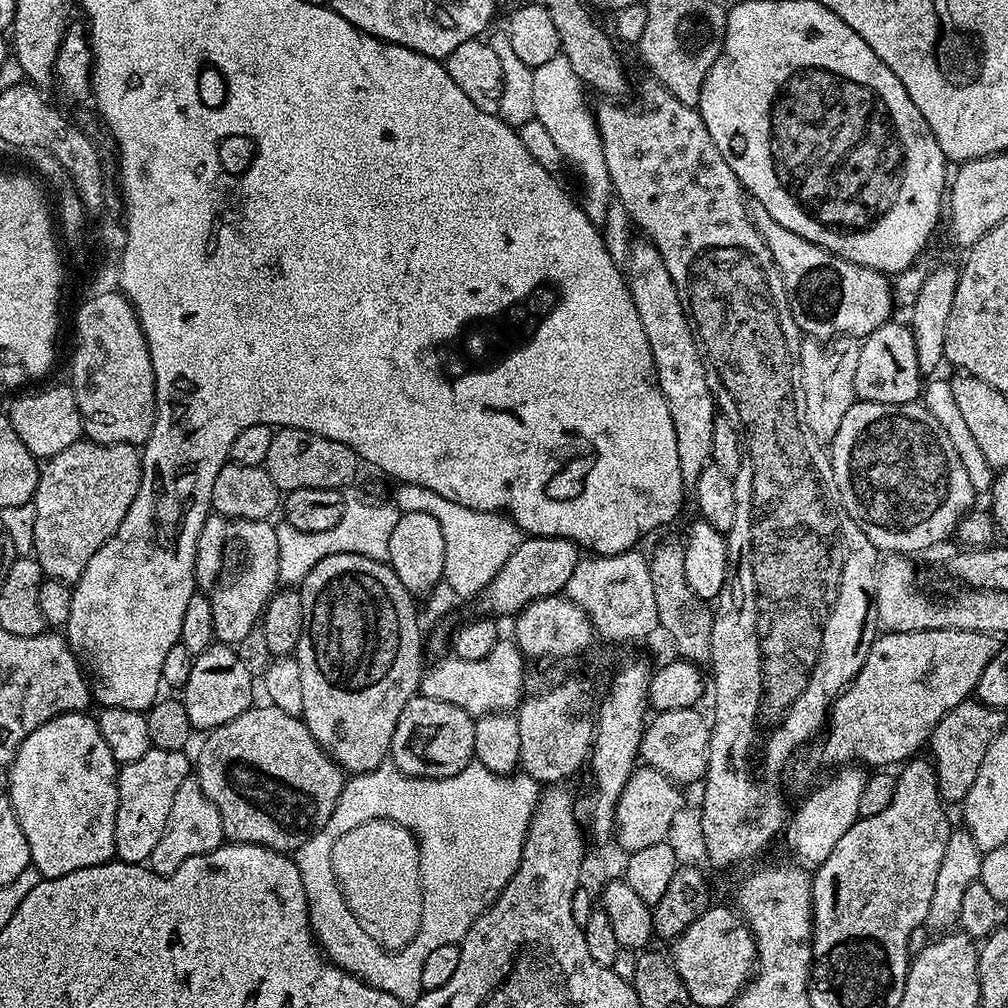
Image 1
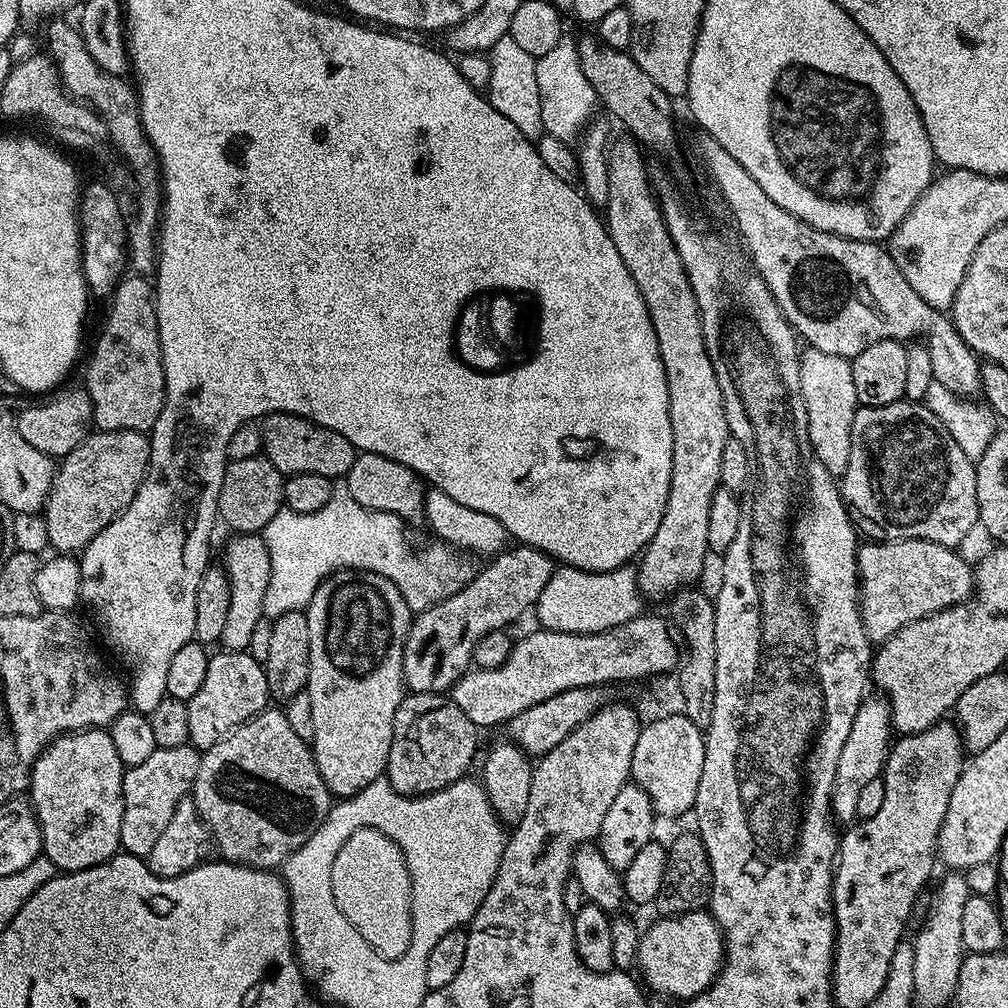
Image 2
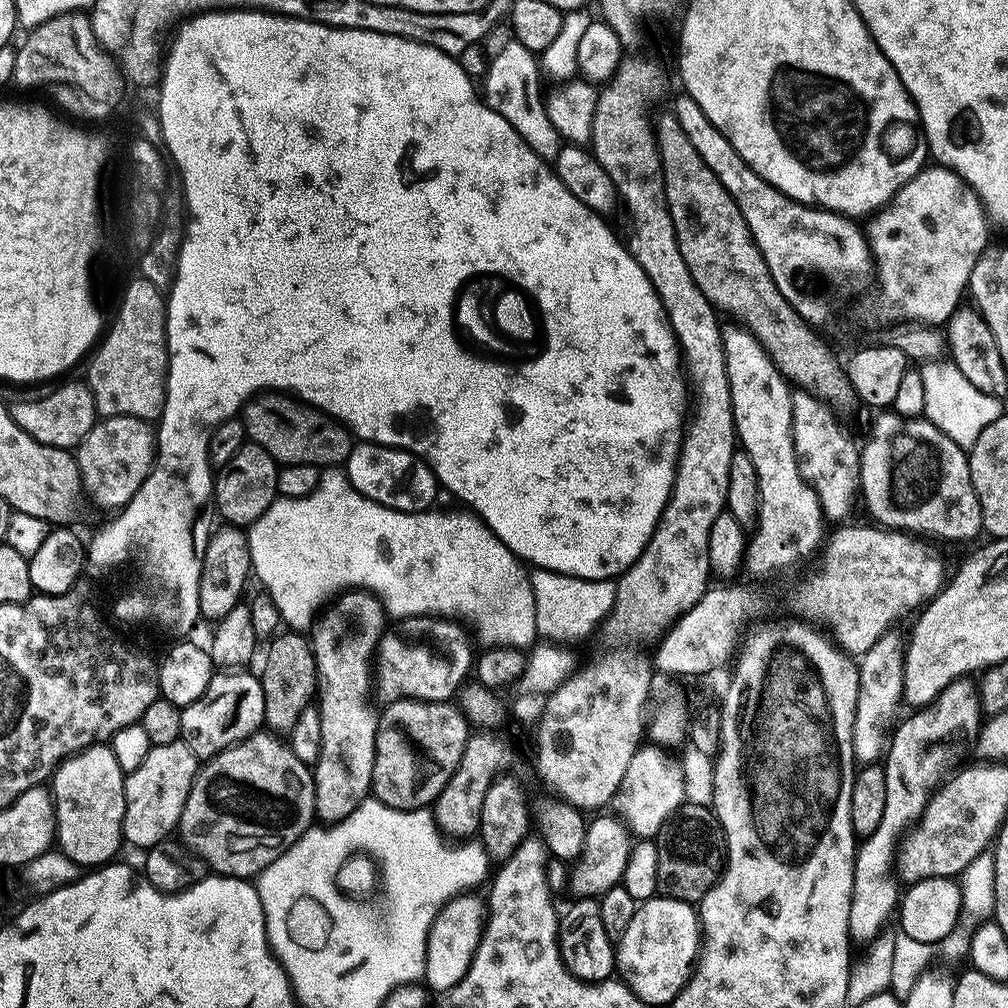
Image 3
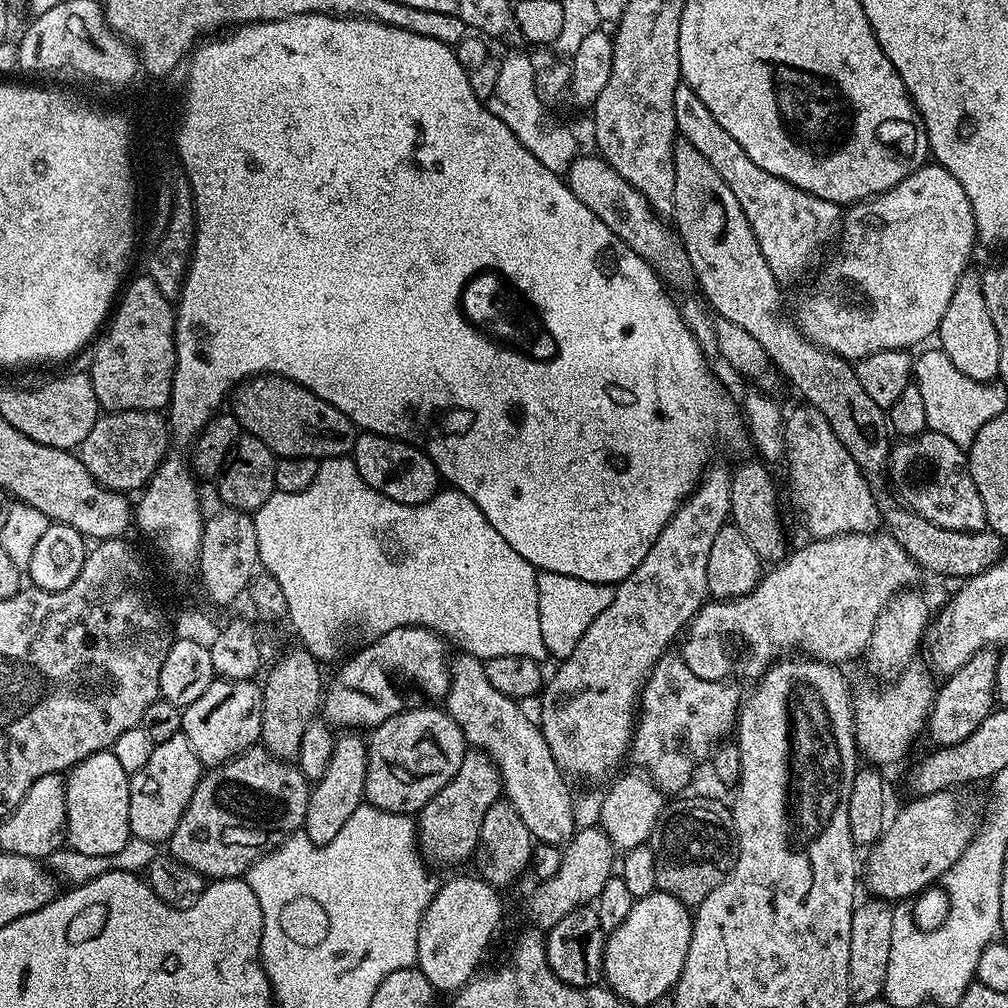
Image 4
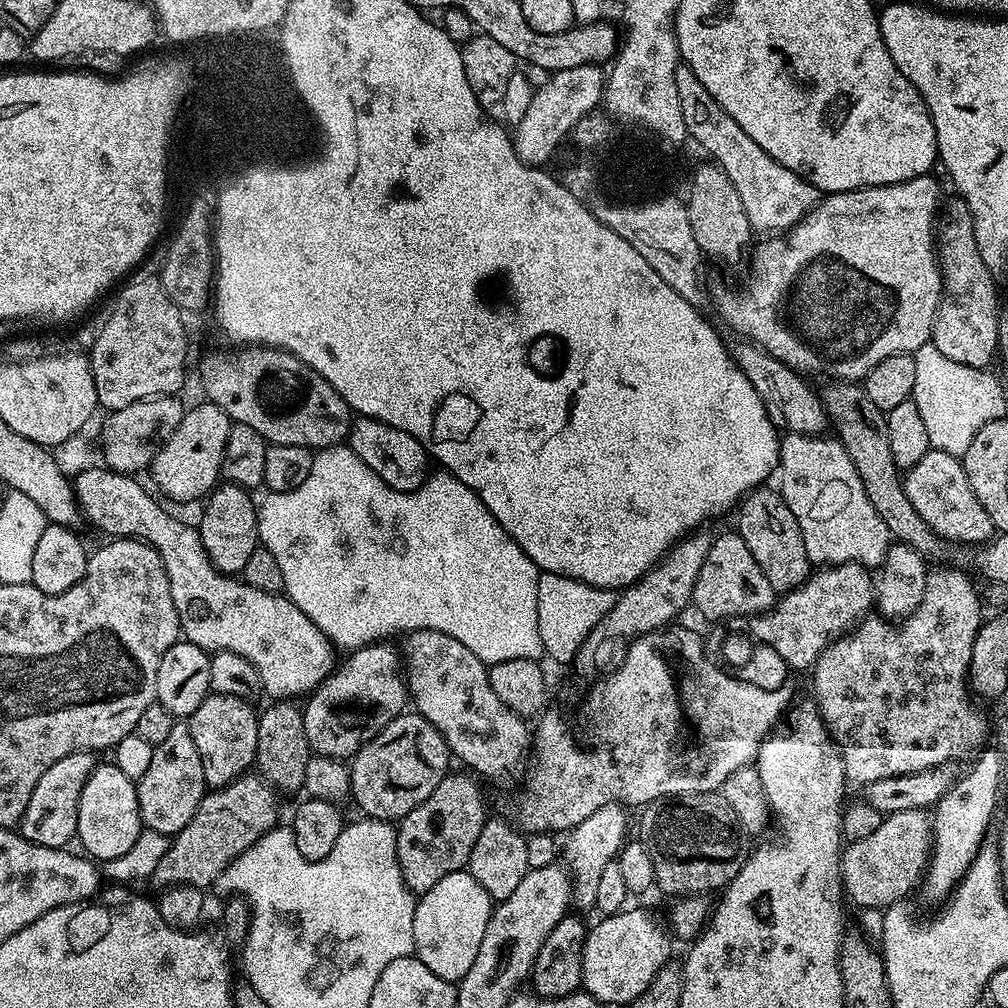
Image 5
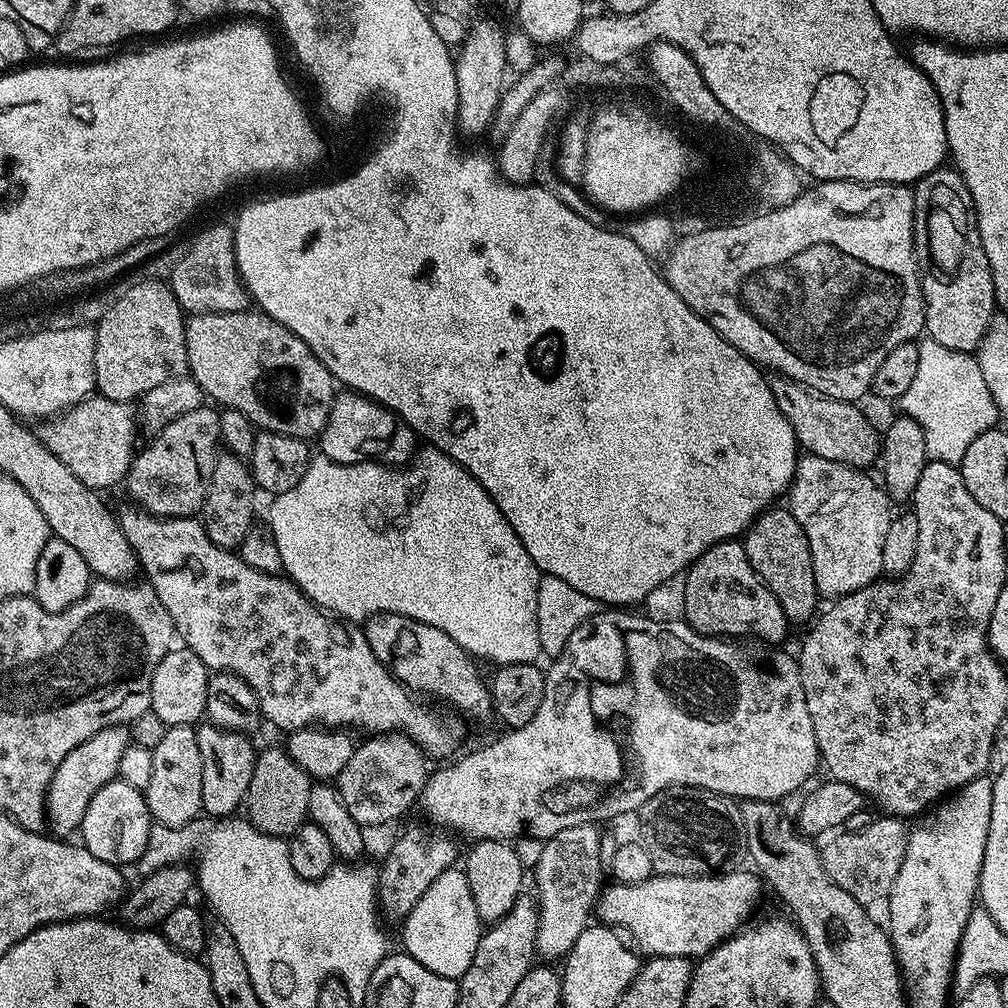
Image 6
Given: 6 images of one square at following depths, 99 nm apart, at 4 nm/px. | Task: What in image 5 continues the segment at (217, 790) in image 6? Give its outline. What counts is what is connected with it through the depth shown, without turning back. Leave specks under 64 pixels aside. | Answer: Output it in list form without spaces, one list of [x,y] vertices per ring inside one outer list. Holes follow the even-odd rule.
[[[210,694],[202,702],[202,706],[198,706],[198,710],[194,710],[194,714],[187,717],[190,738],[194,738],[194,746],[198,746],[198,758],[202,758],[204,782],[209,789],[221,788],[234,782],[255,765],[258,750],[258,712],[252,707],[253,705],[247,700]]]

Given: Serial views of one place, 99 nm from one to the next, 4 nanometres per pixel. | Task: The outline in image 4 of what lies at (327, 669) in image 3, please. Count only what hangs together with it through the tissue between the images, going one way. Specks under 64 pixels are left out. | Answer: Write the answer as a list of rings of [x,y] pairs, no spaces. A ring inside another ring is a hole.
[[[340,734],[336,736],[334,754],[330,754],[330,766],[326,766],[326,774],[315,781],[308,793],[306,818],[302,831],[315,844],[329,844],[338,835],[338,830],[346,826],[350,814],[365,803],[364,783],[366,782],[366,762],[368,761],[368,745],[360,734]]]

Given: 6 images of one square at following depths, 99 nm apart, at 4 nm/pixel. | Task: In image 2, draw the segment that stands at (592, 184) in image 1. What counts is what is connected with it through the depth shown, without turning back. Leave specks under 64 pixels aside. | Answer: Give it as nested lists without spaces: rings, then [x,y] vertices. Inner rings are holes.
[[[560,40],[558,46],[554,46],[554,50],[538,57],[536,68],[544,132],[566,145],[571,145],[572,140],[579,141],[593,119],[598,101],[594,94],[594,86],[590,86],[590,82],[586,82],[586,74],[582,74],[582,62],[578,58],[576,40]]]

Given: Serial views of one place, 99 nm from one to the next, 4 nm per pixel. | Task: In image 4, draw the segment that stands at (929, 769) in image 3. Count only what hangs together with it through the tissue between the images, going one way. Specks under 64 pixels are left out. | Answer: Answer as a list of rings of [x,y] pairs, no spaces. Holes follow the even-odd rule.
[[[983,648],[974,653],[954,673],[947,677],[945,684],[936,689],[936,701],[932,703],[932,711],[926,721],[926,736],[933,740],[933,745],[945,746],[962,742],[962,738],[970,738],[978,726],[982,726],[982,718],[986,718],[994,710],[996,698],[996,675],[1000,652],[996,648]]]

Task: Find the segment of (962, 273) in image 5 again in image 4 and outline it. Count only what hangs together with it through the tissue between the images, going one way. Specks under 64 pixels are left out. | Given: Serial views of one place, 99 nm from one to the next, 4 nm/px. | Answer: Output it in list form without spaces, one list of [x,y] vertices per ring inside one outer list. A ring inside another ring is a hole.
[[[969,270],[964,273],[954,290],[954,298],[950,298],[950,306],[946,306],[946,314],[942,314],[938,347],[948,355],[950,362],[954,362],[954,366],[958,366],[958,370],[962,370],[962,374],[966,374],[966,378],[992,382],[1000,375],[998,330],[994,330],[994,322],[990,322],[990,310],[986,310],[982,282],[974,272]]]

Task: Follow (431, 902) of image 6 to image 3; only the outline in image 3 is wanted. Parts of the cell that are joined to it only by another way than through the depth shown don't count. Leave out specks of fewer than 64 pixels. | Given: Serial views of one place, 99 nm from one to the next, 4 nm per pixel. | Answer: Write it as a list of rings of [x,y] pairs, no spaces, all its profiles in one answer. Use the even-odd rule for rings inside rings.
[[[476,894],[456,896],[434,918],[428,935],[426,946],[426,966],[423,979],[428,980],[427,987],[437,994],[451,990],[455,984],[470,970],[470,962],[478,950],[480,940],[484,937],[484,922],[486,919],[486,904]]]

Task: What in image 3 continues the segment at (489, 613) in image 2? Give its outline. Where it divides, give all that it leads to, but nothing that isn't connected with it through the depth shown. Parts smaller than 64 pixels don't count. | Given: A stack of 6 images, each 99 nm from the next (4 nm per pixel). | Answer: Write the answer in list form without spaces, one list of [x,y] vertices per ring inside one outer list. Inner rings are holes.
[[[410,616],[393,624],[396,625],[385,631],[378,649],[379,695],[381,692],[388,702],[451,701],[461,691],[474,668],[472,640],[464,629],[467,627],[455,619],[442,616]]]

